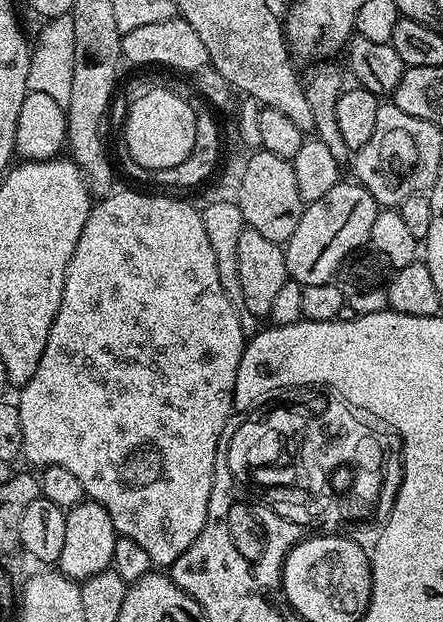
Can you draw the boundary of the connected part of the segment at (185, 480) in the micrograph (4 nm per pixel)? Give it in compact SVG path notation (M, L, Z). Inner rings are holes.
M110 191L108 196L102 196L90 207L89 217L83 226L83 234L79 234L79 242L75 242L75 254L67 266L65 285L63 286L63 298L57 311L55 322L47 334L47 346L43 346L43 358L39 358L39 367L35 374L31 374L31 382L27 382L20 389L21 400L16 401L19 410L19 422L23 422L23 446L21 447L24 459L29 459L34 464L34 469L40 470L47 466L63 466L63 470L71 470L79 482L83 482L83 490L88 499L94 500L107 514L111 514L111 522L115 526L118 536L131 538L131 542L139 542L143 550L152 558L154 565L171 566L185 555L185 551L192 546L195 538L203 530L203 522L207 522L207 502L211 502L211 482L215 474L215 454L219 446L219 434L223 434L223 426L227 418L234 415L233 391L235 390L235 374L239 370L239 358L243 354L247 343L247 332L241 329L241 320L237 317L238 309L233 306L227 294L224 293L223 285L219 280L219 271L216 265L215 253L211 248L207 230L203 228L203 218L197 208L193 209L185 200L172 200L169 196L148 196L145 192L117 192Z

